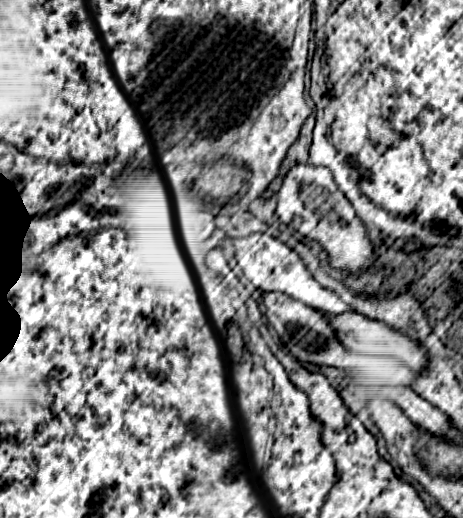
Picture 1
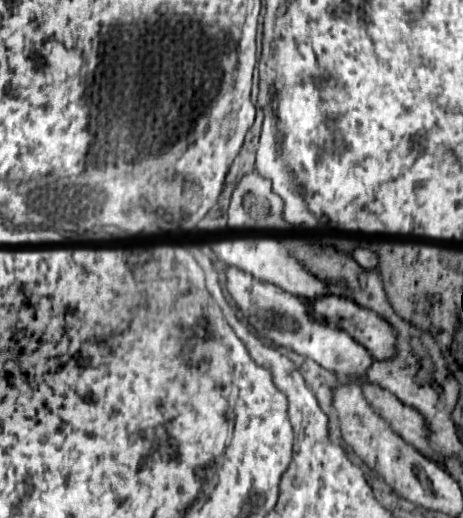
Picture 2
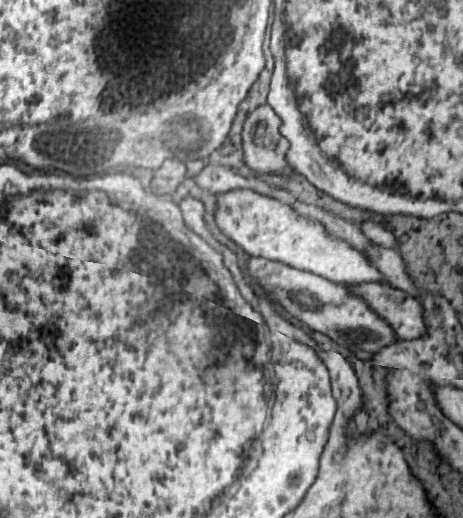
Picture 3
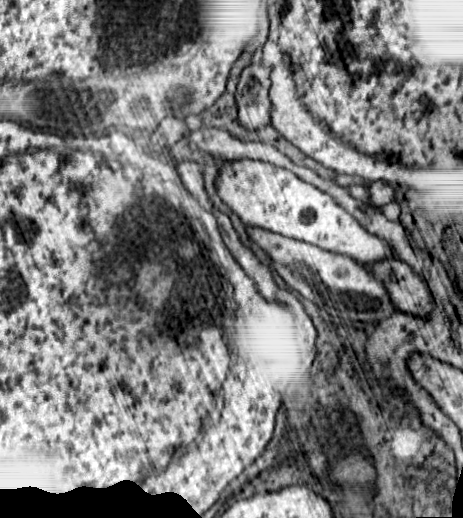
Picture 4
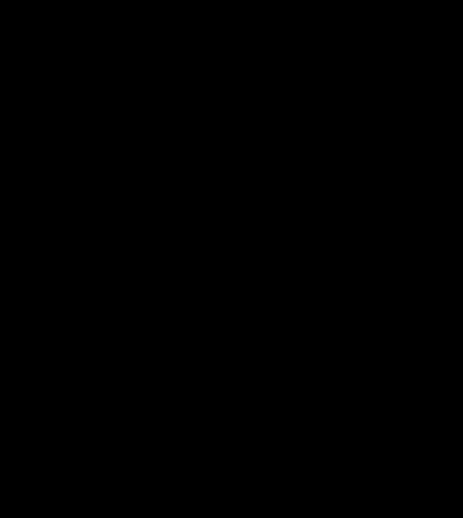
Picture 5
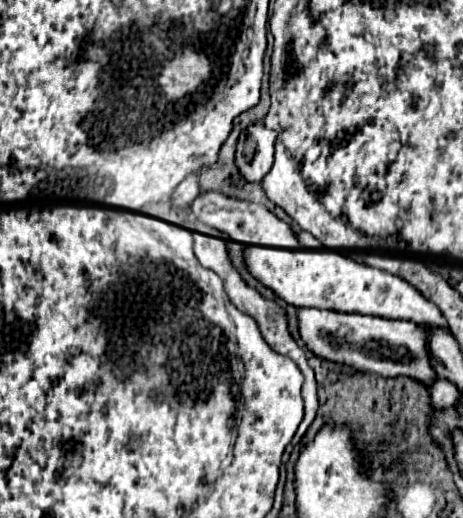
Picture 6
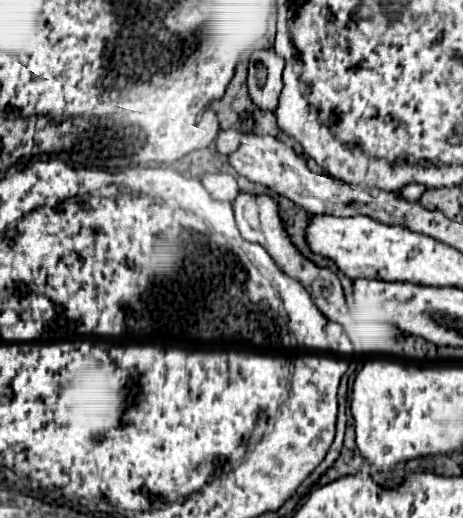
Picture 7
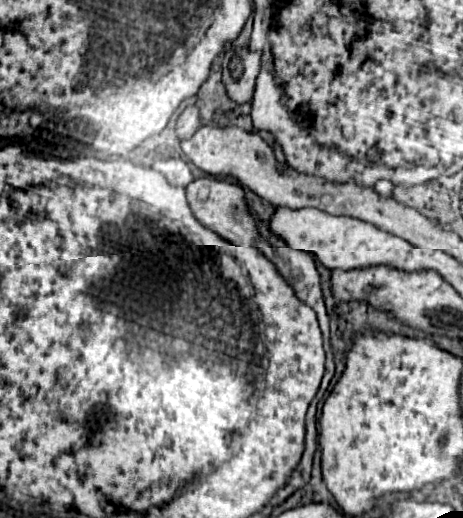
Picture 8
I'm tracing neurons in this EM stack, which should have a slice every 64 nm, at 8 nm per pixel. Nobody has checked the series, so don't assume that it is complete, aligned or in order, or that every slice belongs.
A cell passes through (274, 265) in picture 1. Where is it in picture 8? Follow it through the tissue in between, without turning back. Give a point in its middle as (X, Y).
(322, 242)

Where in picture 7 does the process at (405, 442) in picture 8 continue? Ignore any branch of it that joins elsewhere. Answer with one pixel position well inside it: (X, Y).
(408, 400)

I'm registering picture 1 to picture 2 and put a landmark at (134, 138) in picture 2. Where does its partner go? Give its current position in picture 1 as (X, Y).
(187, 129)

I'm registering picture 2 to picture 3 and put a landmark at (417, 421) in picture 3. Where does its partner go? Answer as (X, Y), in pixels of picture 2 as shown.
(380, 443)

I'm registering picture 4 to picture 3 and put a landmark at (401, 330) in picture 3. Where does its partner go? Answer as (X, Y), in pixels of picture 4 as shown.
(387, 299)

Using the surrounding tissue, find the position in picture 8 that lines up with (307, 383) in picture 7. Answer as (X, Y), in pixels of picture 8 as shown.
(274, 408)

